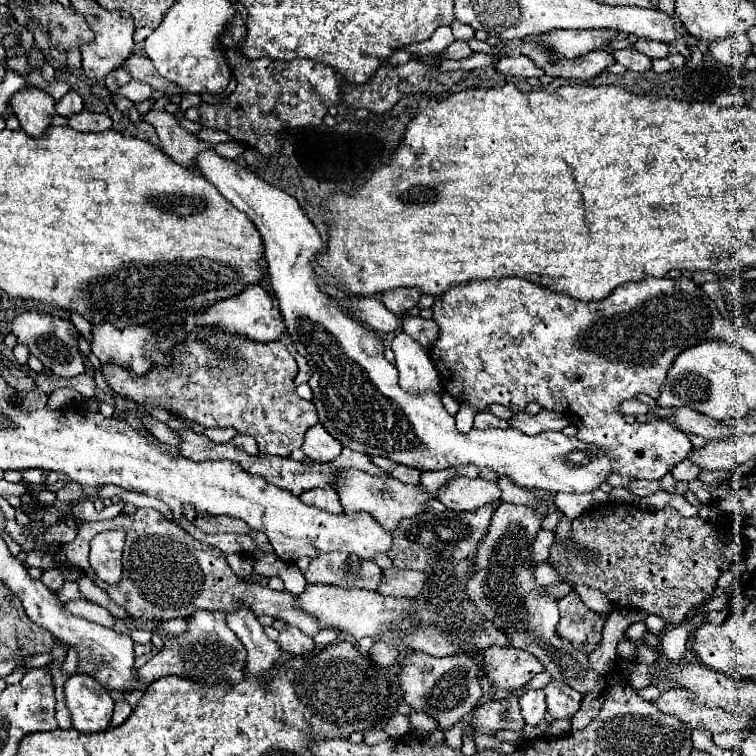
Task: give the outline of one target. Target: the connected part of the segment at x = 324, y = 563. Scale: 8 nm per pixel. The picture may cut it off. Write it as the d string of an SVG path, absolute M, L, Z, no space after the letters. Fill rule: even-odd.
M326 553L310 561L310 567L304 577L308 583L326 583L376 591L382 581L382 569L374 561L366 561L356 555Z

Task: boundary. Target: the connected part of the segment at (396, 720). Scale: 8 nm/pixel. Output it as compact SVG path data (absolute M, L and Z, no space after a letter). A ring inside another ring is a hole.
M394 715L392 719L388 719L384 731L390 735L390 737L402 737L406 735L408 731L412 731L412 725L410 725L410 719L406 715Z

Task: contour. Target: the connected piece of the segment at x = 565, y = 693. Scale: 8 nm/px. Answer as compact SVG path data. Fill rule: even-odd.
M556 681L548 683L544 687L544 695L548 703L548 713L554 719L570 719L580 709L582 695L572 687L568 687L566 683L556 683Z

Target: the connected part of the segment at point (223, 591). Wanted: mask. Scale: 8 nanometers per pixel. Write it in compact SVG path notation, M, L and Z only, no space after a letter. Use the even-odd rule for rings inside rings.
M136 509L132 515L118 515L108 521L82 521L78 527L78 537L72 543L62 545L62 553L66 561L74 567L78 567L86 577L90 577L98 587L106 589L110 599L118 605L122 605L132 617L140 619L178 619L178 617L190 617L198 609L208 611L232 611L240 599L252 607L256 615L270 615L274 619L282 619L284 623L296 625L304 635L314 637L320 629L336 629L336 627L320 627L316 617L298 609L296 601L298 595L292 595L288 591L274 591L270 587L252 585L242 581L232 573L232 569L226 563L226 555L216 549L202 545L192 535L176 527L172 521L168 521L160 511L156 509ZM114 523L126 523L128 539L124 547L124 569L120 585L108 587L102 585L100 579L90 569L88 563L88 543L90 539L106 529L112 529Z

